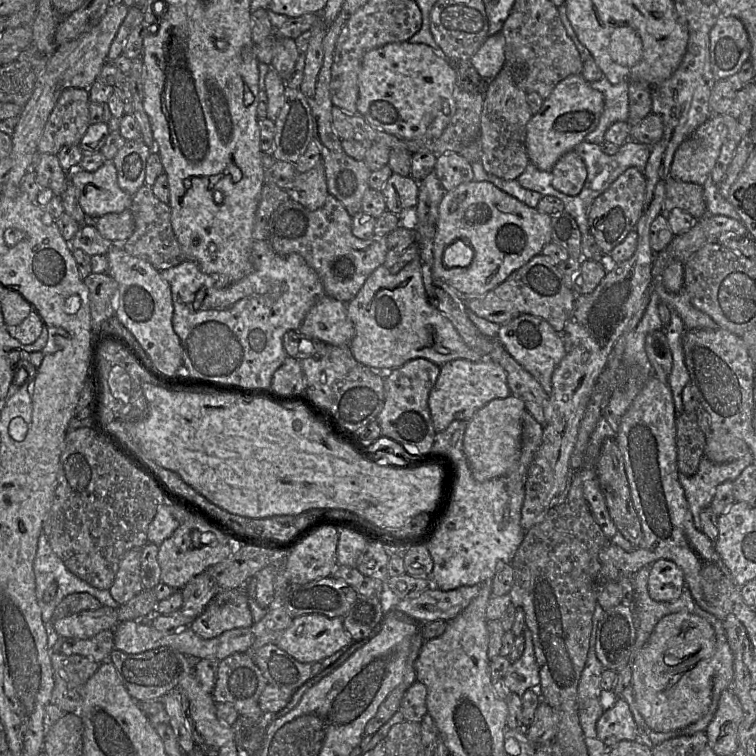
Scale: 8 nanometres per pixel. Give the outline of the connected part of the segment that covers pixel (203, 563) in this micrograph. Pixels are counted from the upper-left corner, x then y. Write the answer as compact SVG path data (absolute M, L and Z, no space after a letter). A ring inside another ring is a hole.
M180 524L174 533L159 546L157 560L161 569L161 582L173 589L181 590L195 576L204 573L209 567L222 562L234 551L235 545L229 543L216 545L194 545L192 530Z

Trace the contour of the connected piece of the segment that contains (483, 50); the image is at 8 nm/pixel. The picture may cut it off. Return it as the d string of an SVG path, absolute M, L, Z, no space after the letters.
M500 32L495 33L486 39L471 58L470 63L481 77L492 80L497 76L505 64L505 46L504 36Z

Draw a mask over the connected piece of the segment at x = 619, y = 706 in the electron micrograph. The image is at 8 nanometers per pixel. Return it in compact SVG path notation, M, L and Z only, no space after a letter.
M617 698L613 705L604 711L597 722L596 733L608 748L623 740L639 740L638 727L625 700Z

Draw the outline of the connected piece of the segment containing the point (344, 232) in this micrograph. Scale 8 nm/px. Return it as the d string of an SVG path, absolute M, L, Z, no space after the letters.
M328 194L324 205L317 210L309 210L291 198L283 203L270 218L268 238L273 250L280 255L299 254L319 276L326 294L348 304L363 287L371 273L384 265L387 255L387 237L374 235L371 239L360 239L352 232L352 216L343 204Z

